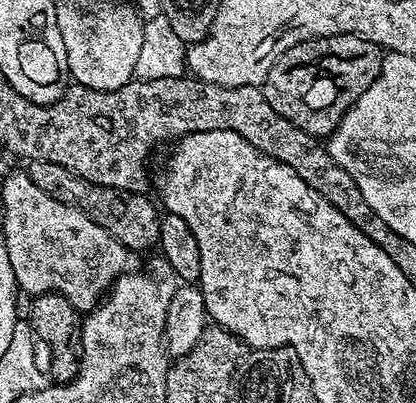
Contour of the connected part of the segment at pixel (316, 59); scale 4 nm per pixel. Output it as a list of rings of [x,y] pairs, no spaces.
[[[358,34],[310,38],[307,42],[299,42],[289,48],[276,60],[273,68],[269,68],[269,76],[261,89],[265,100],[273,104],[273,112],[285,116],[289,124],[297,124],[297,128],[309,132],[316,140],[323,140],[339,127],[339,122],[347,115],[349,107],[375,83],[383,67],[384,57],[384,51],[376,42],[365,40]]]

